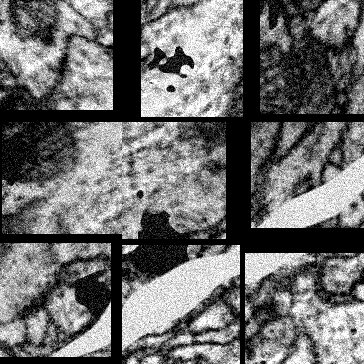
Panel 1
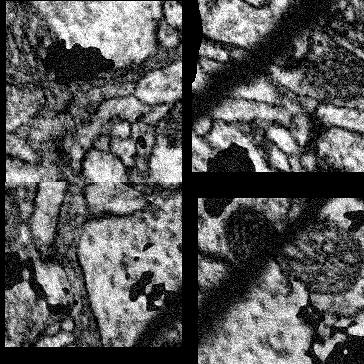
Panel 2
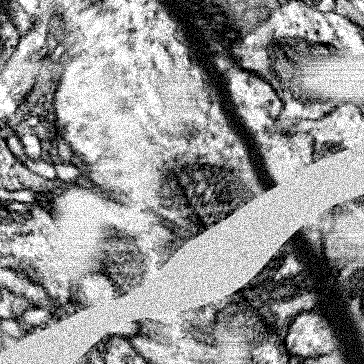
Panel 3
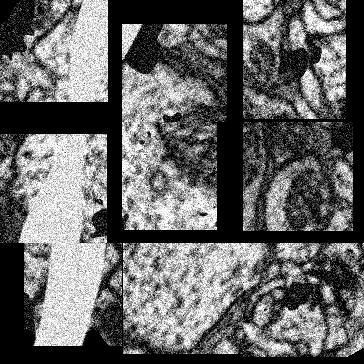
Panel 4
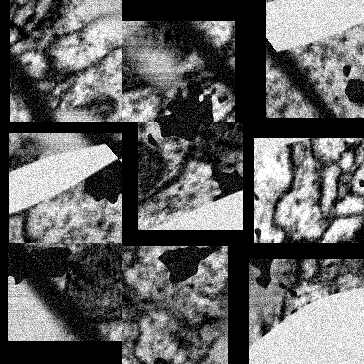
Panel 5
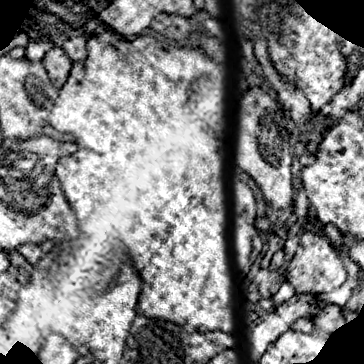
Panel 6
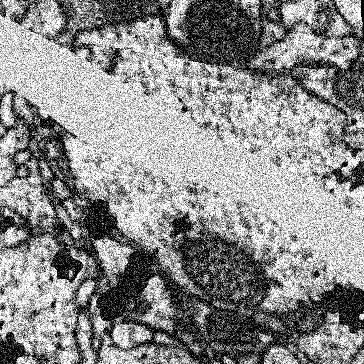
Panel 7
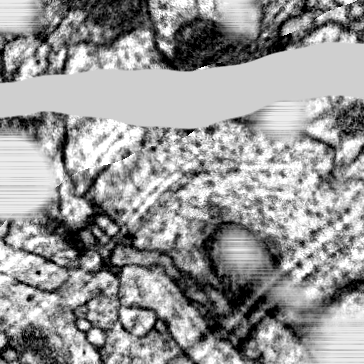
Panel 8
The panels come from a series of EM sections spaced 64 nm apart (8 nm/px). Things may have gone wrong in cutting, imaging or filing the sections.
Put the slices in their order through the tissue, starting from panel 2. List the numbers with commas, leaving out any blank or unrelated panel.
2, 4, 3, 6, 7, 1, 8, 5

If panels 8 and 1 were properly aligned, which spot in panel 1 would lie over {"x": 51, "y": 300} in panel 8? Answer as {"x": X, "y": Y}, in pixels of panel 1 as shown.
{"x": 341, "y": 335}

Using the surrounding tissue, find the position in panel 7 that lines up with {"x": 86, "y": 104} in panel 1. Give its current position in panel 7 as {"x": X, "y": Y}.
{"x": 290, "y": 108}

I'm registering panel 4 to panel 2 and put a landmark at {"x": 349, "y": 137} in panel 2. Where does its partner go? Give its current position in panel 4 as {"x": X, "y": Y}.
{"x": 319, "y": 102}

